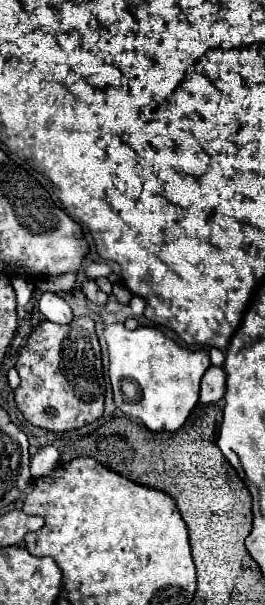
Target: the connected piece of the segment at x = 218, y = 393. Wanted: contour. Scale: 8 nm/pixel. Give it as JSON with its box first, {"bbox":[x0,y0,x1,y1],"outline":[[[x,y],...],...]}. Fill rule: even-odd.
{"bbox":[201,367,225,403],"outline":[[[209,367],[201,381],[201,403],[217,403],[225,395],[225,371]]]}

